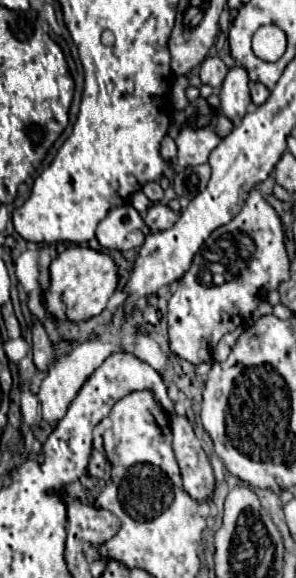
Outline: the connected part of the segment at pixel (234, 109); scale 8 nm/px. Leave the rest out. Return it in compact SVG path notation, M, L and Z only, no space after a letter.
M232 67L220 89L220 111L234 123L240 125L242 117L248 113L250 91L248 73L242 67Z

